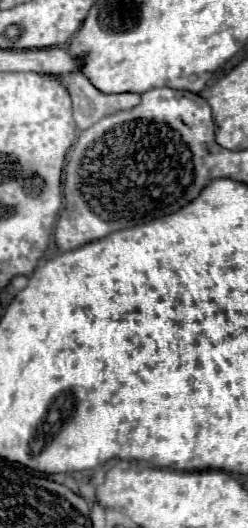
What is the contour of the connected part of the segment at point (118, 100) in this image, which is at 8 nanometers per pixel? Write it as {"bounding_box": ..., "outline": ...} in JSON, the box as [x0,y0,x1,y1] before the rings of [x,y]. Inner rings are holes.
{"bounding_box":[62,73,140,129],"outline":[[[68,73],[68,75],[62,75],[62,79],[72,95],[74,121],[78,129],[88,129],[94,123],[98,123],[102,117],[124,109],[132,109],[140,103],[140,95],[136,93],[104,95],[82,73]]]}

